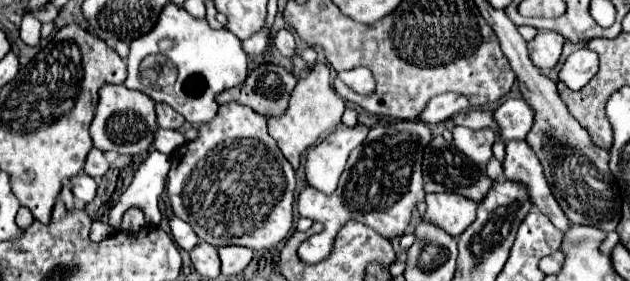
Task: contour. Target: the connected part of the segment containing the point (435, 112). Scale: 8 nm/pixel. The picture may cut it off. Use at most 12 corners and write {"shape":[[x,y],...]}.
{"shape":[[458,93],[430,99],[422,121],[442,123],[470,107]]}

